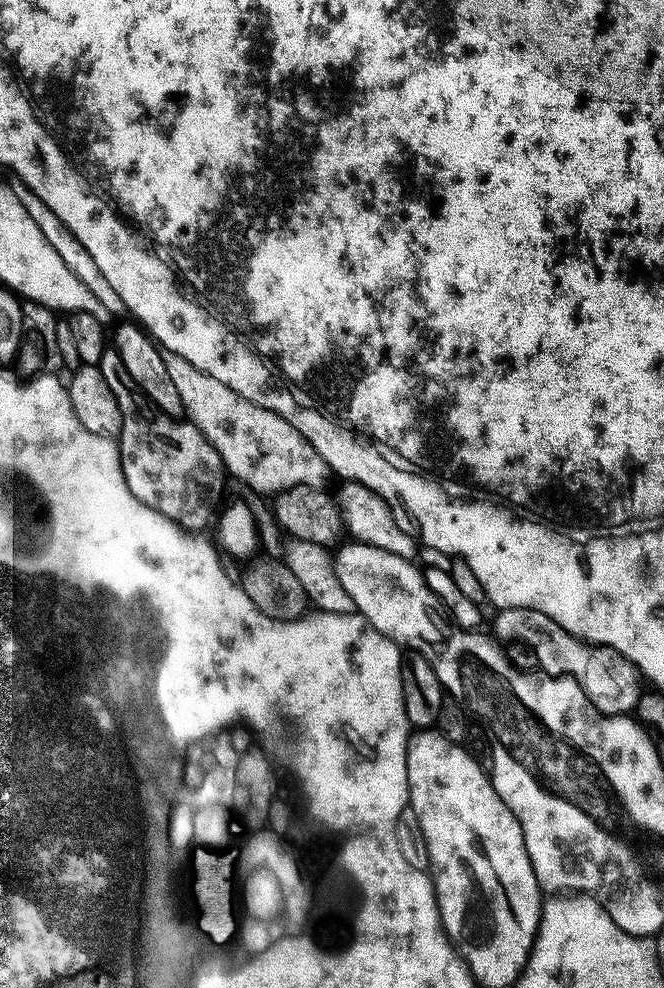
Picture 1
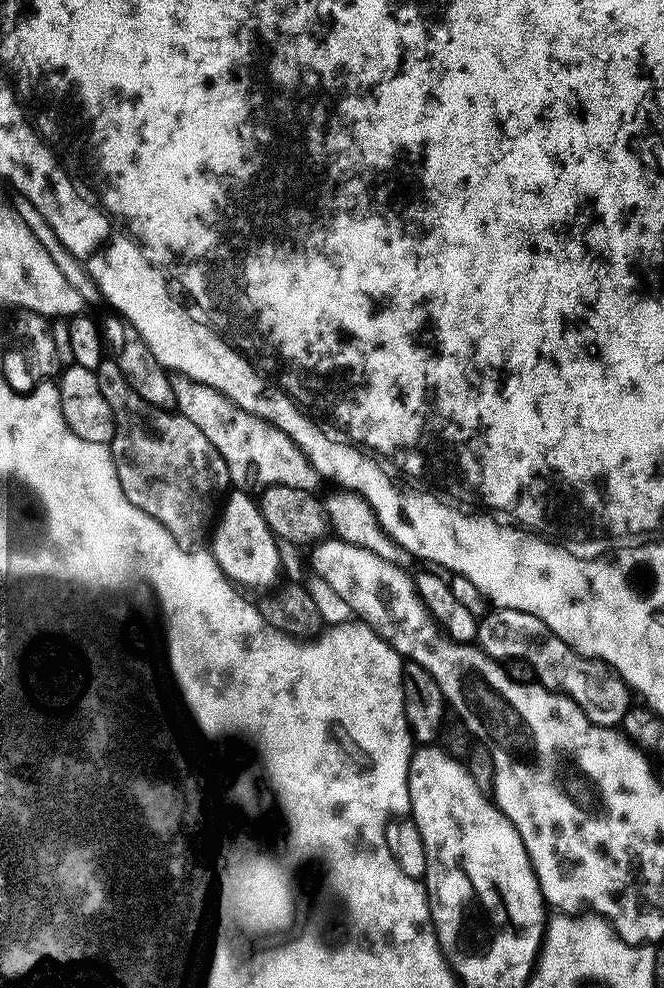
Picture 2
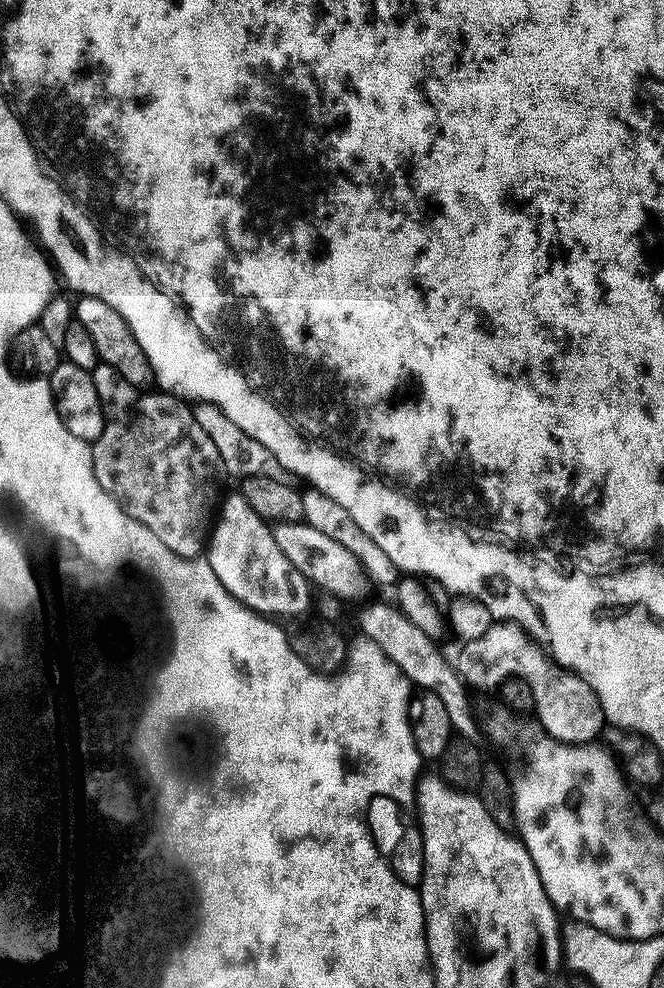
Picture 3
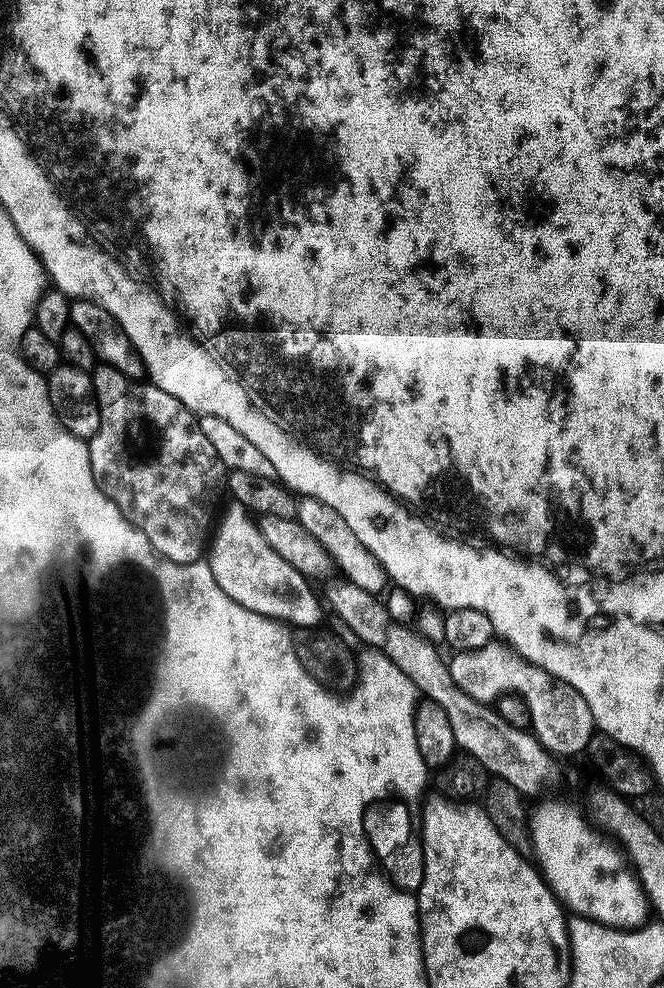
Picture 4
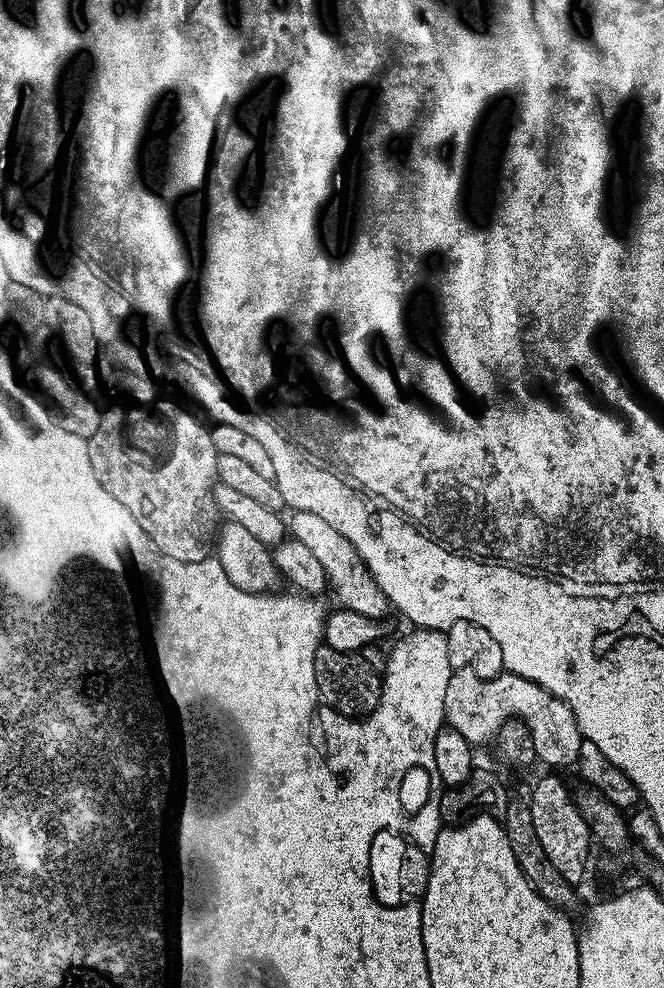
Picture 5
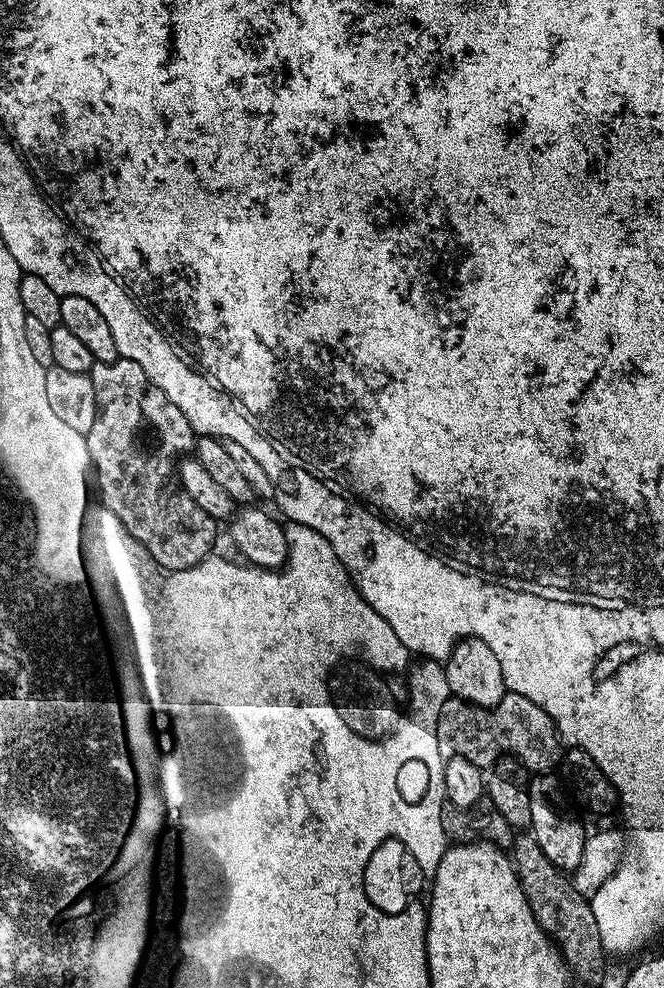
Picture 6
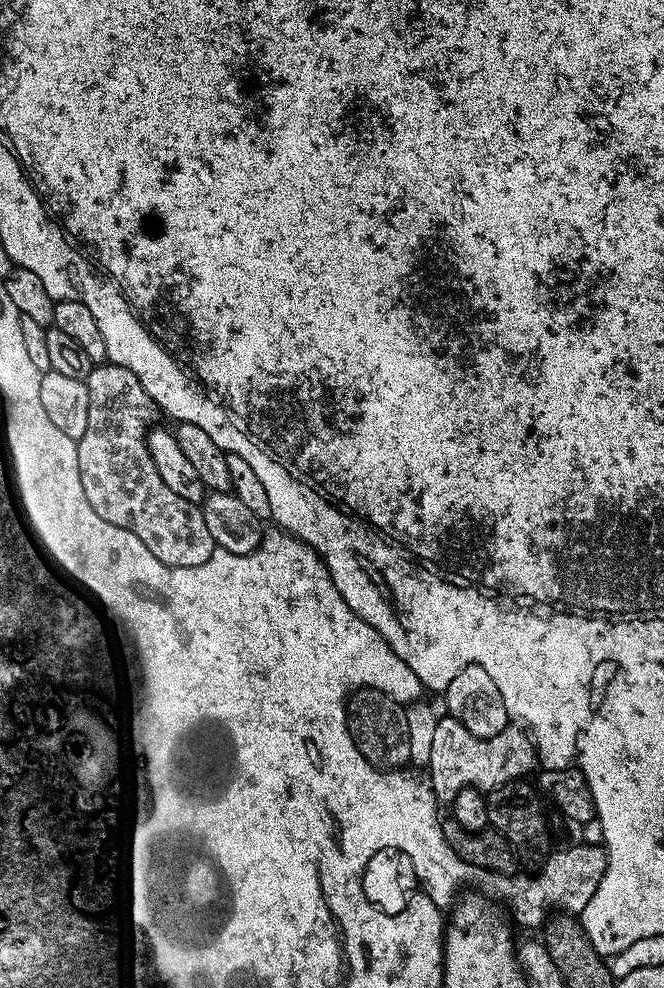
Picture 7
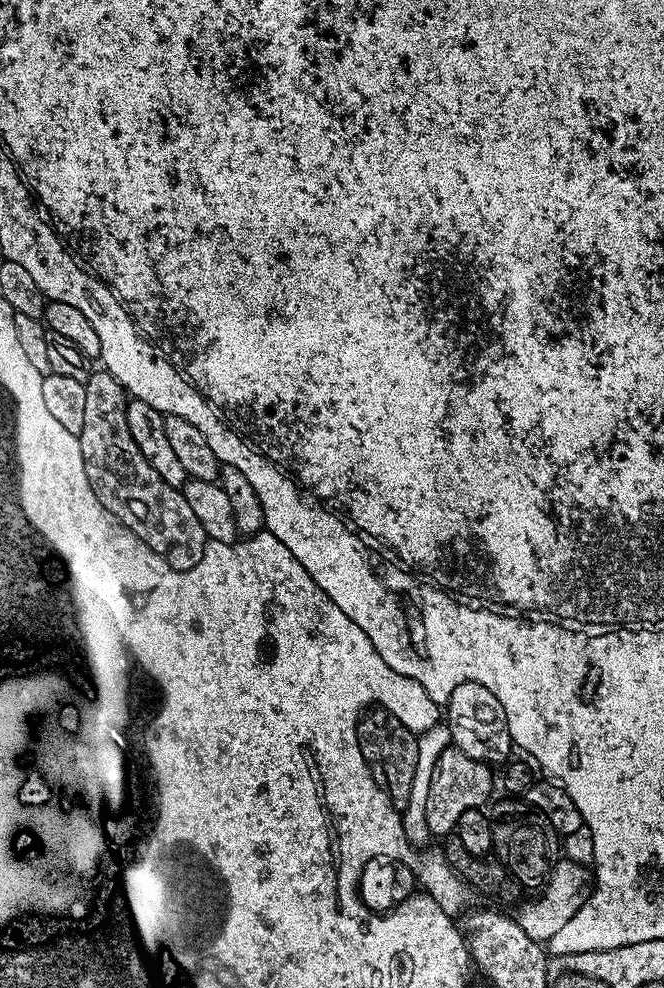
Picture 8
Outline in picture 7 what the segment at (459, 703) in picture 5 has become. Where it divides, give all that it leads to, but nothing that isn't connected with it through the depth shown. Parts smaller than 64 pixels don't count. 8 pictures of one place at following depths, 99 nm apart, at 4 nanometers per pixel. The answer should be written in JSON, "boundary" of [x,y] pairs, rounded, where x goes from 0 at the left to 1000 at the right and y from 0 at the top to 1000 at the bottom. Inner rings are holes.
{"boundary":[[[669,723],[658,731],[646,771],[642,774],[642,785],[658,811],[675,816],[697,798],[717,798],[721,802],[733,804],[745,798],[755,798],[758,794],[770,794],[773,789],[795,787],[809,777],[807,755],[800,744],[788,736],[767,735],[748,745],[727,749],[724,745],[708,743],[708,739],[696,735],[696,731]]]}

